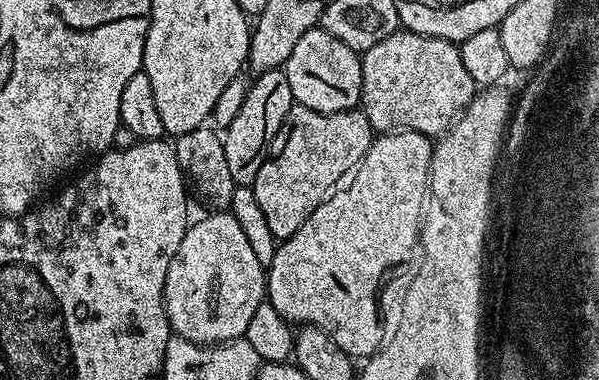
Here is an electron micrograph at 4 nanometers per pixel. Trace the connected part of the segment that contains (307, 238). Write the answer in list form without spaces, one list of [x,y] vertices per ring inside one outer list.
[[[395,130],[392,132],[381,132],[374,137],[373,143],[369,145],[369,151],[365,153],[365,158],[355,173],[348,179],[349,187],[346,190],[337,188],[332,191],[320,204],[303,220],[299,232],[295,232],[290,238],[284,239],[281,246],[273,254],[273,259],[267,262],[267,301],[283,316],[286,322],[290,324],[308,324],[318,326],[324,334],[329,335],[329,339],[343,352],[347,352],[350,358],[354,360],[368,359],[370,354],[377,351],[383,342],[381,337],[381,320],[377,308],[377,288],[381,282],[381,277],[385,272],[397,266],[400,262],[405,262],[409,257],[414,257],[415,251],[419,246],[419,235],[421,233],[421,220],[423,211],[427,205],[427,191],[429,188],[429,161],[433,155],[434,143],[430,135],[420,134],[414,130]]]

